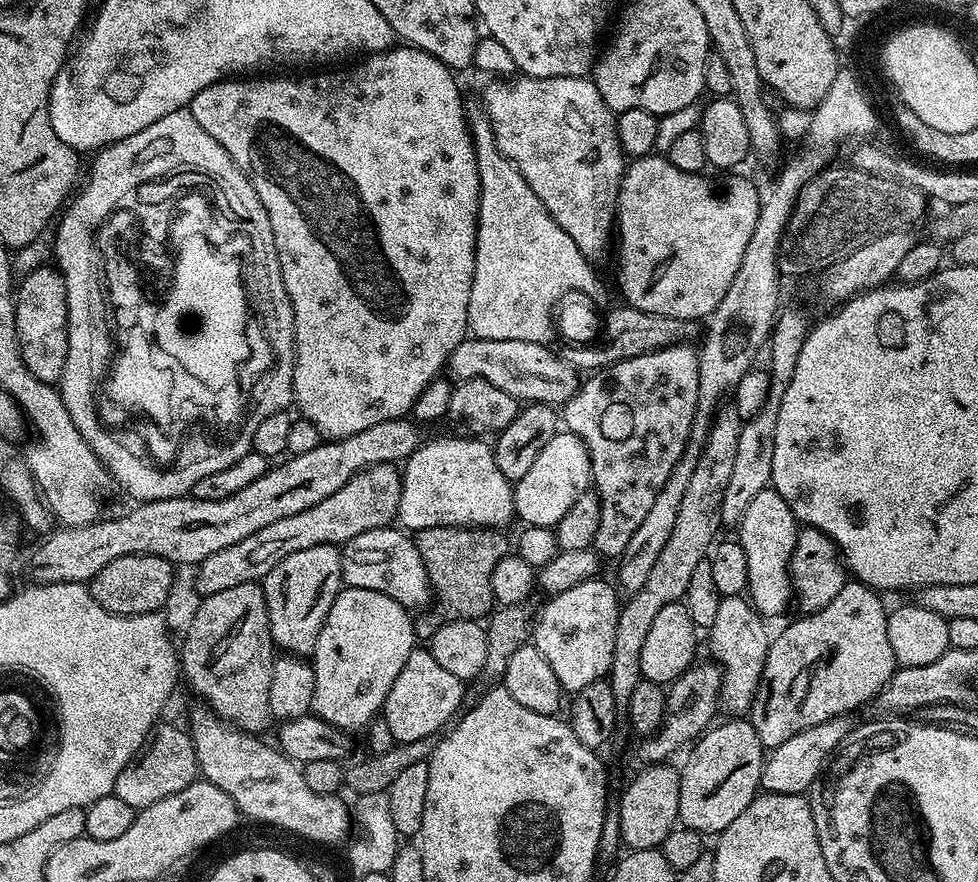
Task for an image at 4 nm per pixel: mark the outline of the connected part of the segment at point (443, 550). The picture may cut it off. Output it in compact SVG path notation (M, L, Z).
M427 528L415 533L414 541L418 554L426 566L428 587L431 595L436 598L436 604L449 620L483 621L493 611L492 587L490 574L494 574L494 566L502 562L504 556L509 555L510 540L504 537L503 531L495 528Z

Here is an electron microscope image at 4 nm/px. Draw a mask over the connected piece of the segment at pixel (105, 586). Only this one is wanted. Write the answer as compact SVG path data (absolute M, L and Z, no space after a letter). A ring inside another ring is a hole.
M157 556L114 558L110 566L98 570L98 574L90 581L90 591L98 606L116 616L141 616L160 612L170 593L173 569L171 562Z

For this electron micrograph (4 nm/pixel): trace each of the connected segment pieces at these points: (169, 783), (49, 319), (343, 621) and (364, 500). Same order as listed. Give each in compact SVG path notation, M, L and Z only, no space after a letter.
M164 723L153 727L116 779L114 795L137 810L154 806L154 802L162 802L162 798L170 798L170 794L178 794L178 790L186 790L186 786L196 783L198 779L196 751L191 735L185 729L183 732L172 724Z
M52 266L39 268L19 281L14 295L22 362L26 362L26 370L30 370L34 378L55 385L64 375L68 349L68 307L64 276Z
M341 587L340 593L334 598L334 606L330 606L330 614L326 614L326 622L318 634L314 659L311 661L312 669L316 671L316 689L312 699L312 712L321 716L327 724L333 724L336 728L353 730L352 728L363 729L373 715L379 713L386 702L386 694L390 694L390 686L394 686L394 678L398 678L402 666L406 666L406 658L410 658L412 649L417 647L418 637L416 634L416 624L411 620L409 609L403 608L394 598L386 594L378 594L378 590L362 590L361 588Z
M374 464L362 468L344 483L334 494L322 498L318 506L302 510L302 514L290 514L290 518L278 518L271 526L262 526L258 534L234 542L218 554L210 554L196 569L196 582L204 596L218 594L218 590L230 590L230 586L242 586L263 581L266 573L274 570L282 558L298 554L298 550L310 550L310 546L335 544L343 546L348 540L364 531L389 527L397 519L396 511L402 494L402 472L395 464Z

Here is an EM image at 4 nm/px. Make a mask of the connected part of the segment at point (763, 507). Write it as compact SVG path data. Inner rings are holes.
M769 486L757 494L746 506L738 525L738 541L746 554L746 574L748 575L747 599L761 617L780 616L794 600L792 574L788 567L794 554L798 521L796 515L786 506L786 502Z

